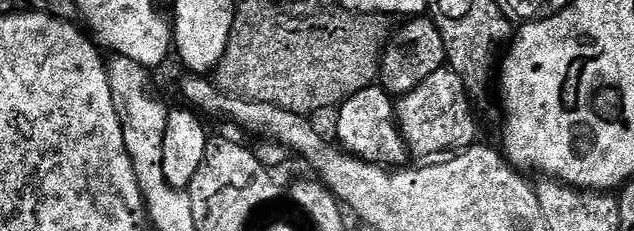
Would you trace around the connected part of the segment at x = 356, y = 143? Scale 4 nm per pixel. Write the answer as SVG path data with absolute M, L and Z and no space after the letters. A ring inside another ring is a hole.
M374 86L359 90L359 94L347 98L339 105L335 115L337 115L335 140L345 152L367 163L390 170L400 170L410 163L409 147L397 124L394 97L384 88Z

